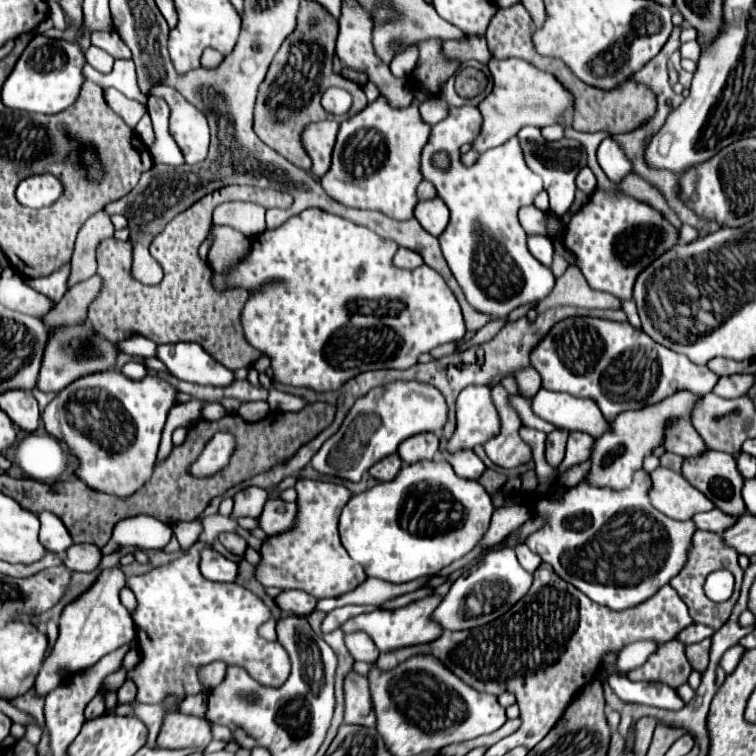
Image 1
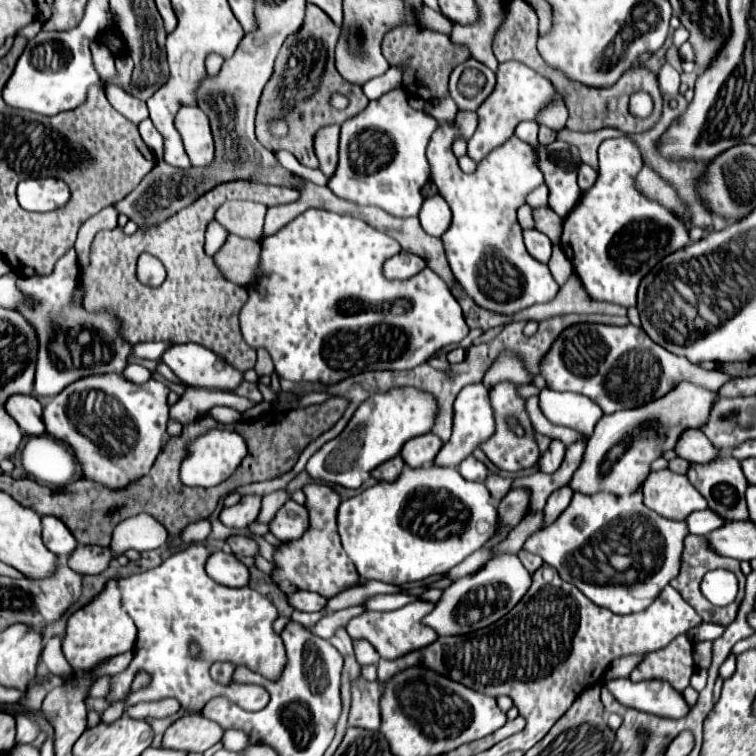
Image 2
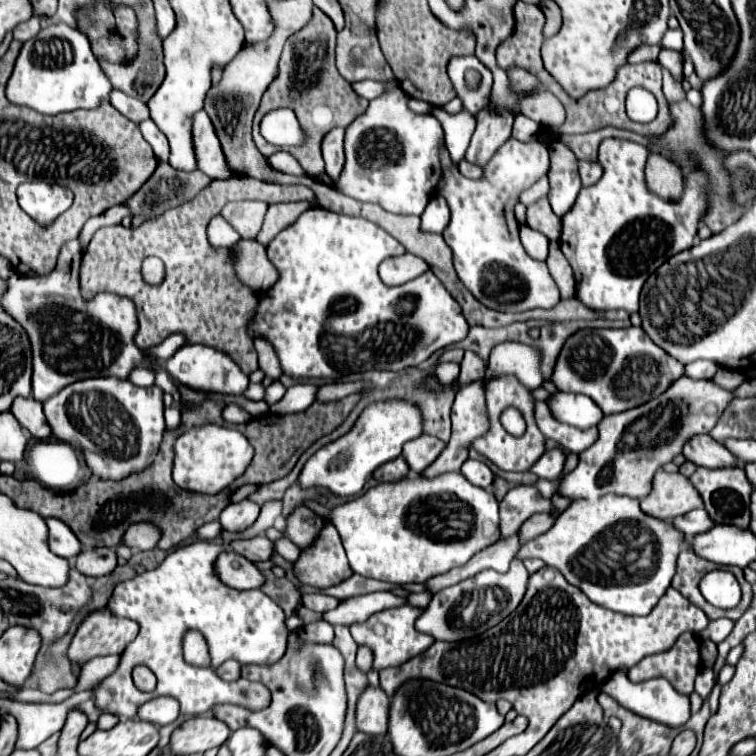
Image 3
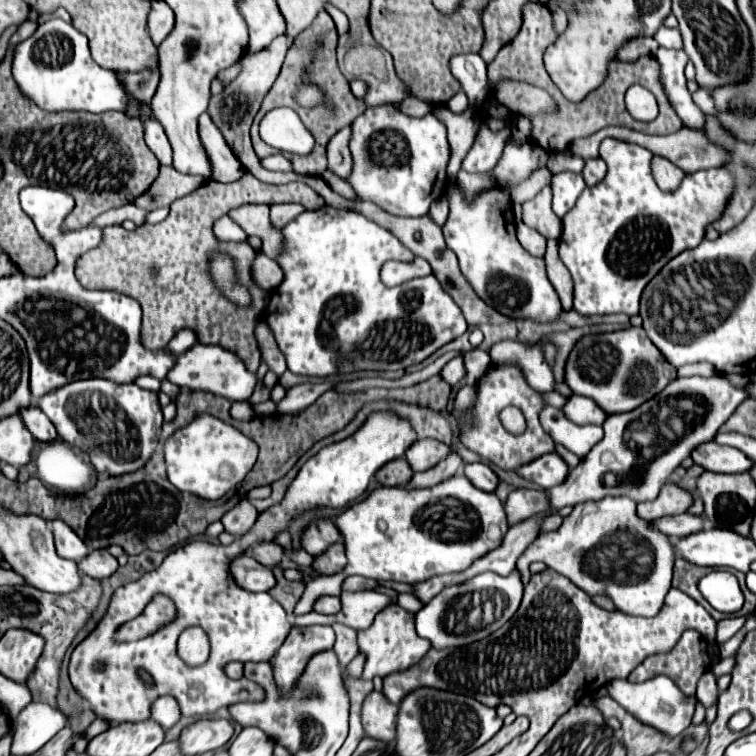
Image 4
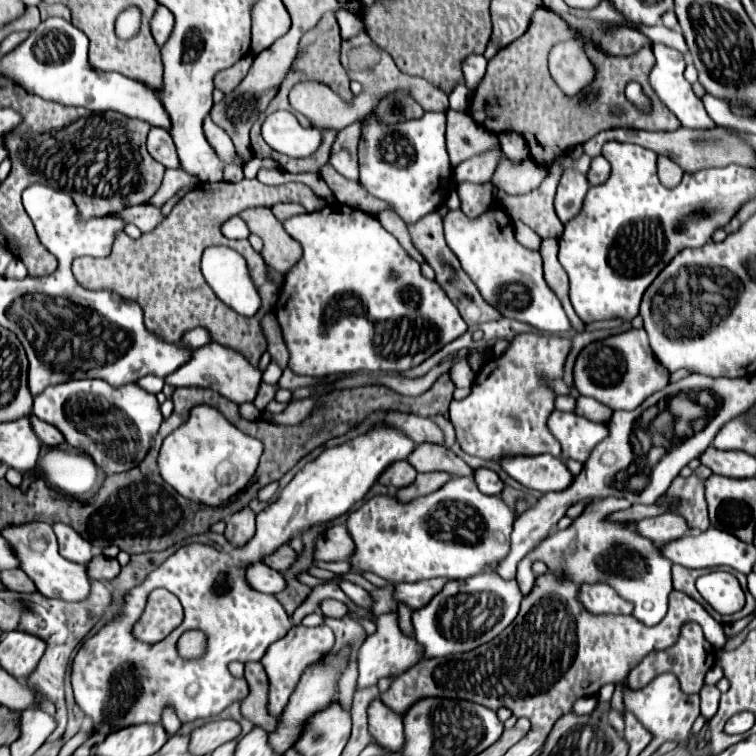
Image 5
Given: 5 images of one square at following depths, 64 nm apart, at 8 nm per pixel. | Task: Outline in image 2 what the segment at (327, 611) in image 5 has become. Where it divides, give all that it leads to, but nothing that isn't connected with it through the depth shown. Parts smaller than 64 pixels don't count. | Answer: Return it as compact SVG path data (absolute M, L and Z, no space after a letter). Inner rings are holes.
M296 590L288 596L288 604L300 612L320 612L326 606L326 602L328 600L322 598L320 594L306 592L306 590Z

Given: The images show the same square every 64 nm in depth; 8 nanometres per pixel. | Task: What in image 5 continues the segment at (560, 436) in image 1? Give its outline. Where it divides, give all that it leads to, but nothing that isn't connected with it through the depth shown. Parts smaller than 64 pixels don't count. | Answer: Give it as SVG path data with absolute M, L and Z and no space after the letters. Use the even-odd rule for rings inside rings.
M550 454L504 458L500 466L522 486L538 490L542 494L564 490L572 482L572 474L566 464Z

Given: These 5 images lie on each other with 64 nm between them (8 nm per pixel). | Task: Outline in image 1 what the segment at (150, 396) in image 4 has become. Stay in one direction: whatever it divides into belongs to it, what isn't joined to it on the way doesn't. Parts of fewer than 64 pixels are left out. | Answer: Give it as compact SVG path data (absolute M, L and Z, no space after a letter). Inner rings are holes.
M104 370L78 378L60 390L46 406L42 420L48 434L62 440L80 460L76 476L82 482L92 490L128 498L152 476L162 428L170 408L178 404L176 394L178 390L158 376L130 380L122 372Z

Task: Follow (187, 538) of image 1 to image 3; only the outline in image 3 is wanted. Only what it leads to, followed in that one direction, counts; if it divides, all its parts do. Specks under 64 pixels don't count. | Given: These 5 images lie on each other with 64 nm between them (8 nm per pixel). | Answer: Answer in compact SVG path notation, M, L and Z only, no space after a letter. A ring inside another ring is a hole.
M213 521L210 524L200 526L200 530L196 530L196 536L202 540L214 540L220 536L220 530L222 530L222 526L218 524L218 521Z

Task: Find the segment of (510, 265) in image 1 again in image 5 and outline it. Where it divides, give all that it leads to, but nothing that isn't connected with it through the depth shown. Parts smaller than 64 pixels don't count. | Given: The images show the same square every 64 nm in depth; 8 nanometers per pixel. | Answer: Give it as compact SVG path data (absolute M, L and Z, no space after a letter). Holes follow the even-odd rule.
M492 202L484 216L468 218L462 210L452 210L444 218L446 244L458 256L462 270L480 290L482 298L494 306L502 316L532 324L538 330L568 332L570 322L562 310L560 300L548 288L542 274L542 258L538 252L524 248L514 238L514 224L508 212Z

